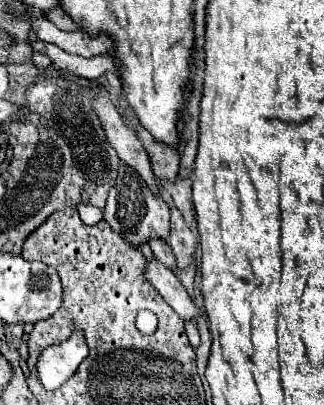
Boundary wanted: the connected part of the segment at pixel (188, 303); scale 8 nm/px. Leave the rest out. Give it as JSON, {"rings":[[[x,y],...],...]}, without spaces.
{"rings":[[[151,260],[147,264],[147,280],[153,282],[153,286],[159,290],[159,294],[163,296],[163,300],[183,318],[183,320],[195,320],[199,316],[197,306],[193,304],[191,296],[187,294],[187,290],[183,288],[183,284],[179,282],[179,278],[173,274],[173,270],[169,270],[167,266],[163,266],[157,260]]]}

